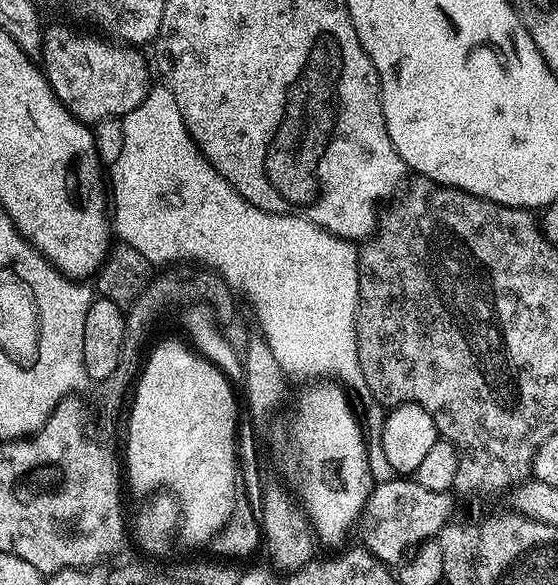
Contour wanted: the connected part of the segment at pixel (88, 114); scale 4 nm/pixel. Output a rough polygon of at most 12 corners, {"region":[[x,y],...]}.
{"region":[[93,34],[46,35],[43,75],[86,126],[149,93],[138,51]]}

